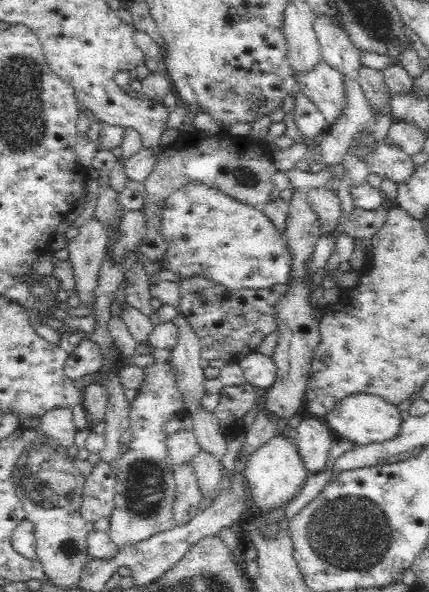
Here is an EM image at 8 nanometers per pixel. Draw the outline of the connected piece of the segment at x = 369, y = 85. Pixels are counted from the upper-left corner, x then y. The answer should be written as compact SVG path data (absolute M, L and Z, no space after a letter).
M361 67L359 72L359 85L368 101L374 119L390 117L393 123L398 123L392 114L392 95L390 95L385 78L381 71Z

